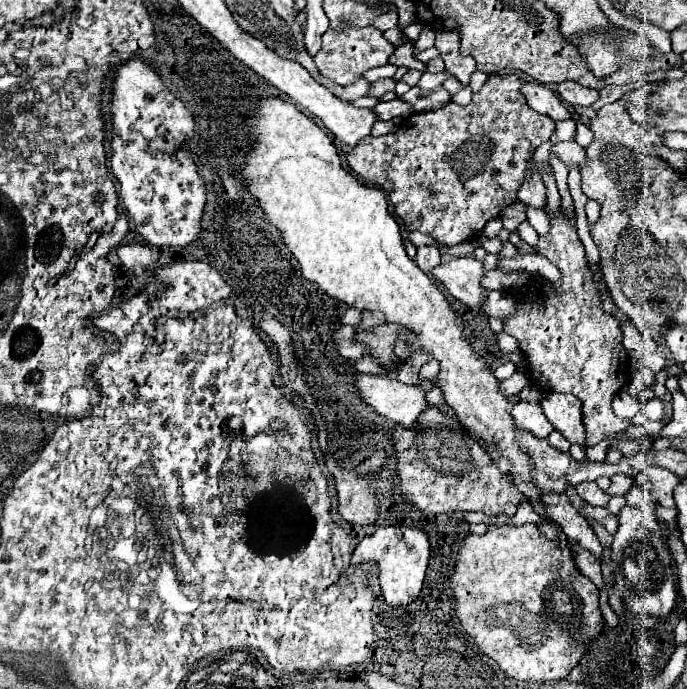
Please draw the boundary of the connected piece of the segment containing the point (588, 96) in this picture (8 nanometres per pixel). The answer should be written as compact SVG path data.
M573 80L561 82L557 86L557 92L559 92L561 100L565 100L571 106L591 106L599 98L597 90L589 90L589 88L581 86L581 84L573 82Z

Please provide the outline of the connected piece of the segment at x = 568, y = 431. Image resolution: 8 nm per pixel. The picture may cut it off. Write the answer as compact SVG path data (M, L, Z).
M547 392L541 400L543 412L547 420L561 432L571 444L579 444L585 448L585 428L581 422L581 404L571 394Z

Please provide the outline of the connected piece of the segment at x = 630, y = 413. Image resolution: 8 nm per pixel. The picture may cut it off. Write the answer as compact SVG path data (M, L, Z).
M621 390L619 394L615 394L611 406L613 406L613 412L615 412L619 418L623 418L623 420L631 420L631 418L643 408L643 404L641 404L637 398L629 396L629 394L623 392L623 390Z

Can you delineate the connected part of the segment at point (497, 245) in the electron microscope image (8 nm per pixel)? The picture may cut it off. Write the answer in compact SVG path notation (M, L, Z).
M481 235L478 238L479 244L490 254L498 254L501 251L503 241L496 237L492 239L487 239L485 236Z

